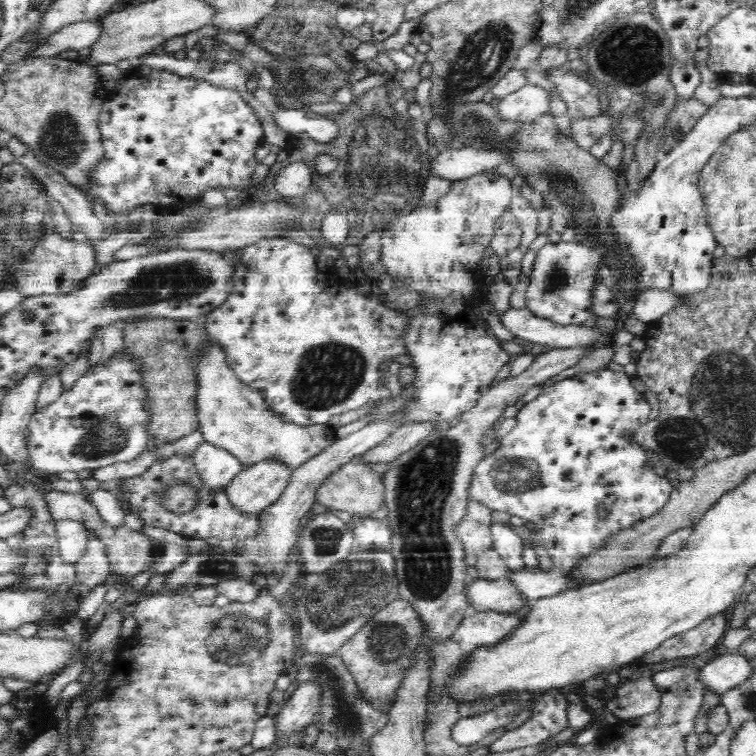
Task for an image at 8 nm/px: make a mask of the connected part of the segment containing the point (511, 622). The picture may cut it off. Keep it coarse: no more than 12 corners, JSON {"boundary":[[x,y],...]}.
{"boundary":[[469,613],[451,637],[464,651],[495,645],[517,614]]}

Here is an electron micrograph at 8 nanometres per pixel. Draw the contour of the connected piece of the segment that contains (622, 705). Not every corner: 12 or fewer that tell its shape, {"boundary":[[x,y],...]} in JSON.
{"boundary":[[652,677],[621,684],[604,709],[629,723],[654,713],[661,693]]}

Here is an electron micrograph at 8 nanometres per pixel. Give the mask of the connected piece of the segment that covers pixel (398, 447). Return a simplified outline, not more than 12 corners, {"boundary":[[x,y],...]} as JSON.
{"boundary":[[440,421],[398,427],[358,458],[364,463],[392,462],[415,447]]}

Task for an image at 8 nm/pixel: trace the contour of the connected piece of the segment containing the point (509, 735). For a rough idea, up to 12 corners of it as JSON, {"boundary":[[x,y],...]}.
{"boundary":[[550,690],[531,717],[489,745],[504,752],[544,743],[568,728],[568,704]]}

